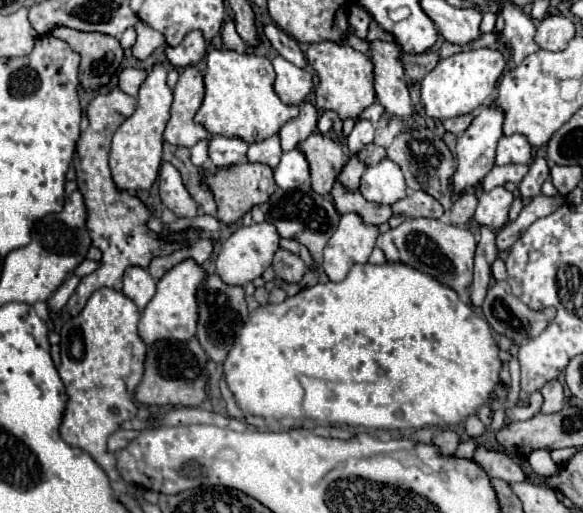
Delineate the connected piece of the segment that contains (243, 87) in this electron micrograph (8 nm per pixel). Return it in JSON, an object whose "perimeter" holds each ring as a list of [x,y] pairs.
{"perimeter":[[[213,49],[207,53],[205,99],[195,115],[195,123],[203,125],[211,135],[237,137],[245,143],[257,143],[279,135],[281,127],[299,115],[299,107],[285,105],[275,93],[275,71],[267,57],[239,55],[235,51]]]}

